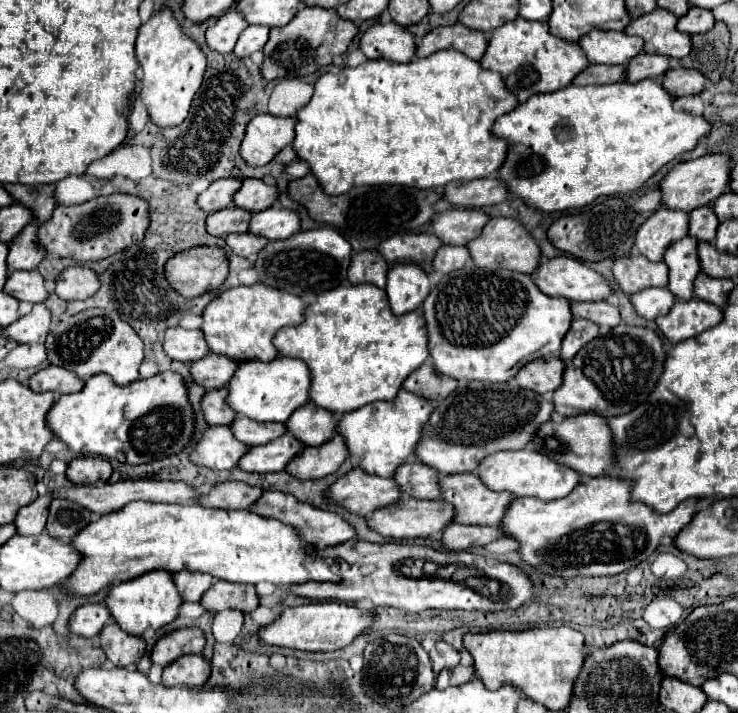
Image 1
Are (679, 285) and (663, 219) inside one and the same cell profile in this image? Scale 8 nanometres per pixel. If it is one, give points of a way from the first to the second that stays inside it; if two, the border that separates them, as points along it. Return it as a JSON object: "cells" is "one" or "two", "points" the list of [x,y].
{"cells":"two","points":[[663,261],[666,250],[674,242],[688,235]]}

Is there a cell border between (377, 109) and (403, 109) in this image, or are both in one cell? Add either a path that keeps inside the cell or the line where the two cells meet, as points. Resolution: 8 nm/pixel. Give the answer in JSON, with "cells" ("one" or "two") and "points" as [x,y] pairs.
{"cells":"one","points":[[390,104]]}

